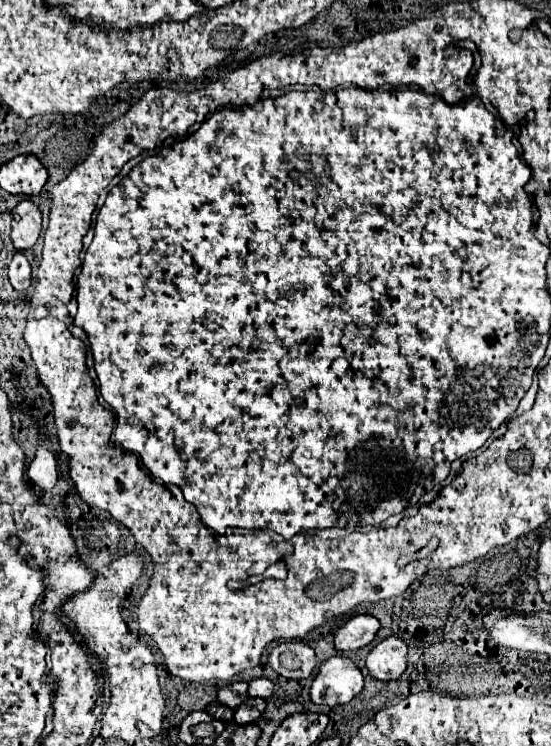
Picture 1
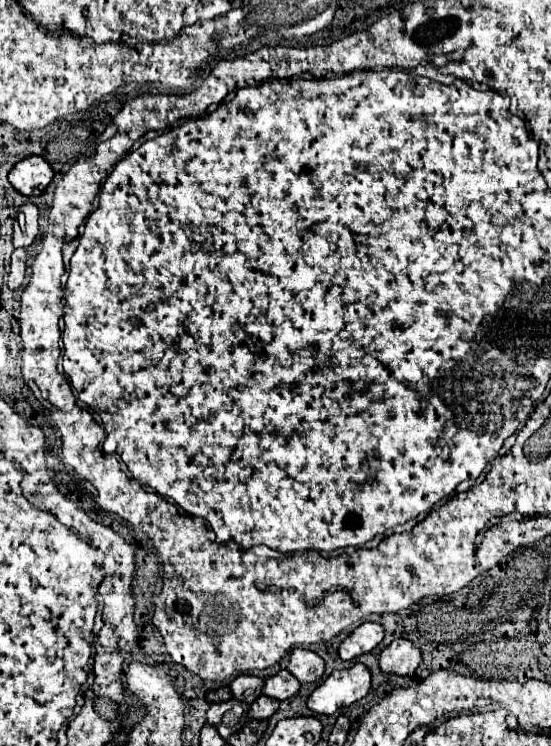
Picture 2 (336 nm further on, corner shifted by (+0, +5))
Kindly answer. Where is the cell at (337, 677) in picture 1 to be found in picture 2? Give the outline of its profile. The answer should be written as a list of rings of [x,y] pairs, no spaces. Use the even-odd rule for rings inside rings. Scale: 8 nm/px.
[[[355,664],[349,670],[335,670],[307,700],[309,710],[315,714],[331,716],[339,708],[367,696],[371,688],[371,674],[363,664]]]

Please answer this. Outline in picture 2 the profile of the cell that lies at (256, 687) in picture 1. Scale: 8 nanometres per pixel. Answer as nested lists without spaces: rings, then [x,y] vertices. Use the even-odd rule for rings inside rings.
[[[281,670],[275,676],[265,680],[263,694],[271,696],[275,700],[287,700],[287,698],[291,698],[291,696],[295,696],[299,692],[299,686],[301,684],[287,670]]]

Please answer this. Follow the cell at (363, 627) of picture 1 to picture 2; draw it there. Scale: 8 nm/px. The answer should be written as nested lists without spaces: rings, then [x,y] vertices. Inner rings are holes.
[[[365,622],[355,628],[339,646],[341,660],[353,660],[361,654],[371,652],[383,640],[383,626],[375,622]]]

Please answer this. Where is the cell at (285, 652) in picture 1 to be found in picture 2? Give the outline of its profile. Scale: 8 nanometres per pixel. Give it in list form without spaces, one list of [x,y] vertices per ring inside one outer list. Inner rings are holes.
[[[295,648],[291,658],[289,658],[289,666],[287,670],[303,684],[303,682],[317,682],[323,672],[325,672],[325,662],[321,656],[317,656],[311,650],[303,650],[303,648]]]

